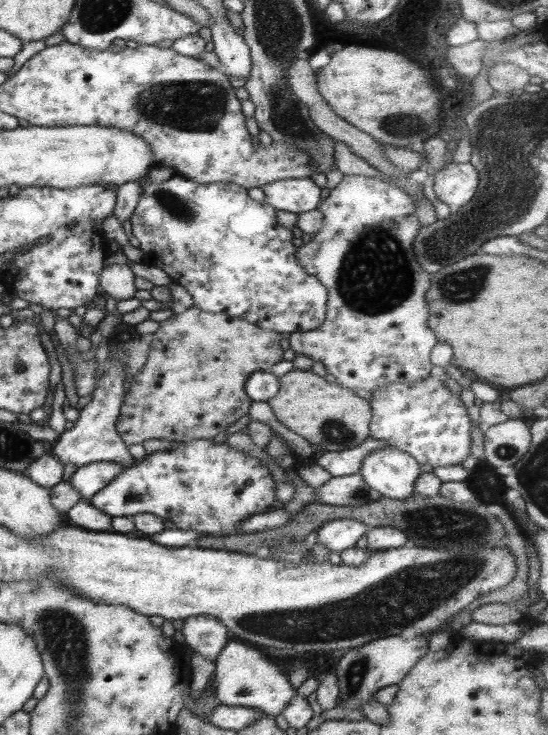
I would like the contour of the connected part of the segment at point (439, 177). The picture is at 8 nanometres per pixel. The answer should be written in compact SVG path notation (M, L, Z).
M447 162L434 174L433 192L452 210L471 200L479 181L477 171L469 164Z

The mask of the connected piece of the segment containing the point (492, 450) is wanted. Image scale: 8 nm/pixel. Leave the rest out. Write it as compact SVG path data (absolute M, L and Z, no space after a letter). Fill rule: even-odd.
M509 417L505 422L483 430L482 459L504 477L525 454L530 443L530 430L523 421Z

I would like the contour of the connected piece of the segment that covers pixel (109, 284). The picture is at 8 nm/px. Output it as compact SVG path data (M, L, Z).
M109 264L101 269L98 284L103 293L116 301L127 300L135 294L134 278L127 264Z

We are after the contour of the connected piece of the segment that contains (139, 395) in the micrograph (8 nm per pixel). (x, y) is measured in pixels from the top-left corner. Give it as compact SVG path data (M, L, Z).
M197 307L180 308L161 321L159 328L143 337L149 344L147 361L130 387L125 390L114 427L127 445L149 438L187 443L192 440L212 439L230 424L247 413L252 400L244 393L243 383L255 371L268 371L283 360L278 333L253 326L240 318L225 313L209 313Z

